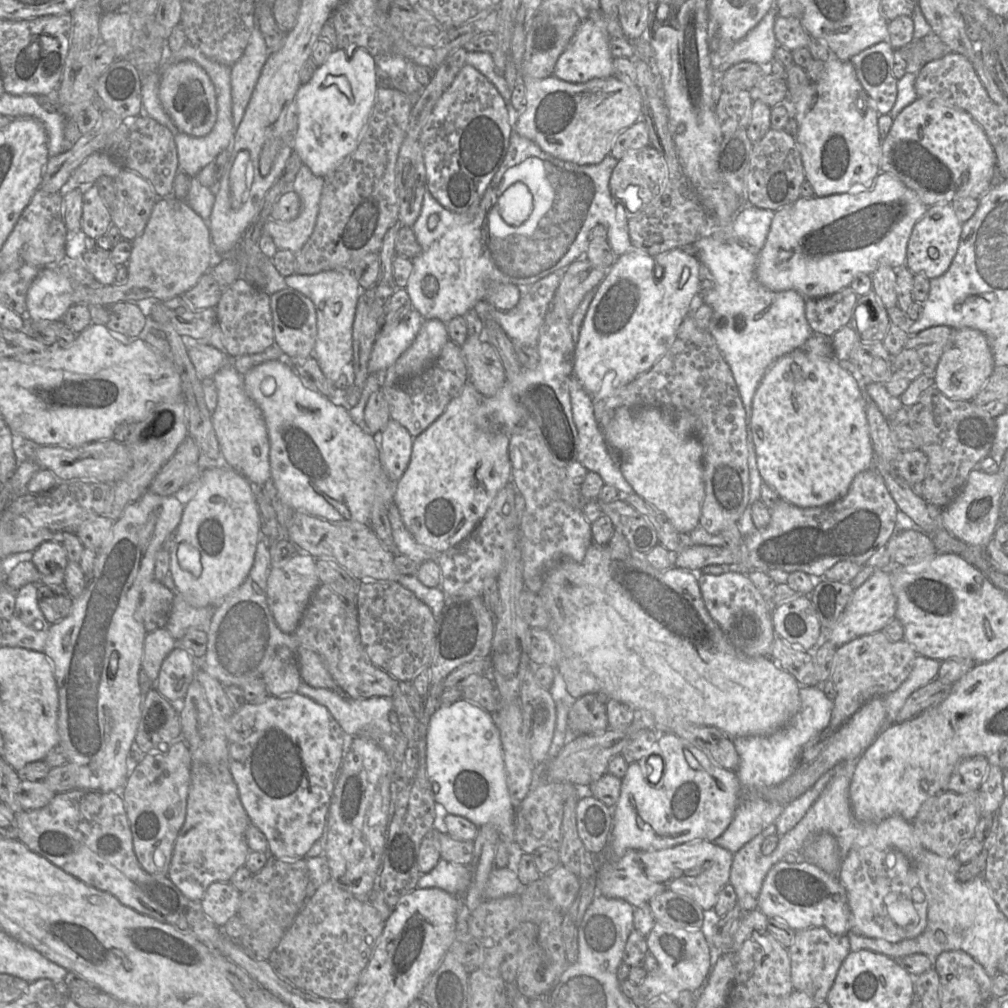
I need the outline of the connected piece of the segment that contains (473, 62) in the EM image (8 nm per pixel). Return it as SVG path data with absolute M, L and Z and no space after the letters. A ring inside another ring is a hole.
M468 52L465 58L465 64L476 68L496 87L506 103L513 132L519 112L511 104L512 90L507 84L504 75L497 72L492 54L488 52Z

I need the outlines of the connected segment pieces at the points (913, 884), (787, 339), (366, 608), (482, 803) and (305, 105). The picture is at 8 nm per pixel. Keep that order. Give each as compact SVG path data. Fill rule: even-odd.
M852 847L841 860L838 878L848 898L851 932L897 943L914 938L924 930L927 919L927 900L909 860L893 848ZM890 893L903 894L912 900L919 916L919 923L915 928L902 929L892 921L888 914Z
M753 205L742 208L731 224L721 226L712 235L682 249L696 256L710 271L713 289L703 298L713 314L707 331L729 365L746 412L750 505L761 501L762 478L751 430L752 403L768 369L782 356L799 349L814 332L806 320L806 298L795 290L772 291L756 277L756 265L775 211Z
M359 580L356 600L362 647L373 665L398 681L410 681L431 662L436 618L431 609L397 581Z
M459 699L450 705L440 705L431 715L426 734L426 772L432 785L437 803L444 806L448 814L467 818L476 826L493 824L511 853L515 841L515 808L511 803L500 740L500 732L495 725L492 713L478 707L466 699Z
M335 48L325 62L318 66L311 80L299 87L295 100L298 126L293 151L314 175L324 178L355 150L372 111L377 90L377 66L364 48L351 51Z

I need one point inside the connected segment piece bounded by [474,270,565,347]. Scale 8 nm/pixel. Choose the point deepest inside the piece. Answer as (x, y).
(522, 323)

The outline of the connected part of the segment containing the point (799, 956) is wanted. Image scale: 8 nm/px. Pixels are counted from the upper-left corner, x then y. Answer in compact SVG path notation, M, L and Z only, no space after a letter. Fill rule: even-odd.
M824 928L796 931L794 941L787 950L793 989L806 993L816 1001L826 1000L841 964L851 952L847 935L835 935Z

